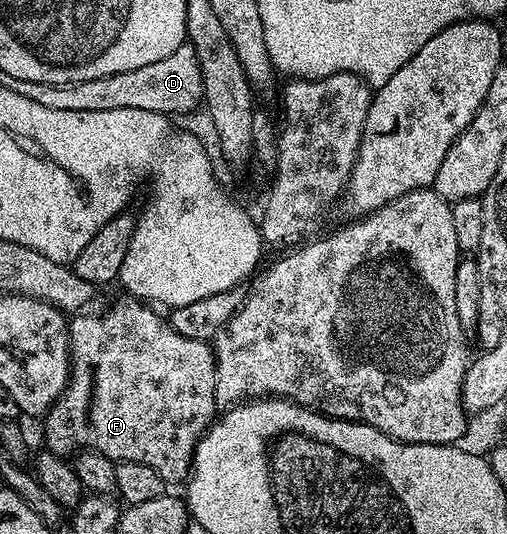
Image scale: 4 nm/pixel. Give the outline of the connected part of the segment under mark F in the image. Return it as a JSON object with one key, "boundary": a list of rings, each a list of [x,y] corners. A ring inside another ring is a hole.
{"boundary":[[[122,296],[100,317],[75,315],[70,318],[71,376],[67,390],[45,415],[46,448],[56,455],[96,449],[116,463],[145,463],[145,467],[153,467],[165,483],[186,482],[193,468],[195,448],[217,417],[214,348],[208,342],[187,339],[178,333],[170,320],[163,318],[162,321],[151,310],[154,308],[150,304],[137,297]]]}

